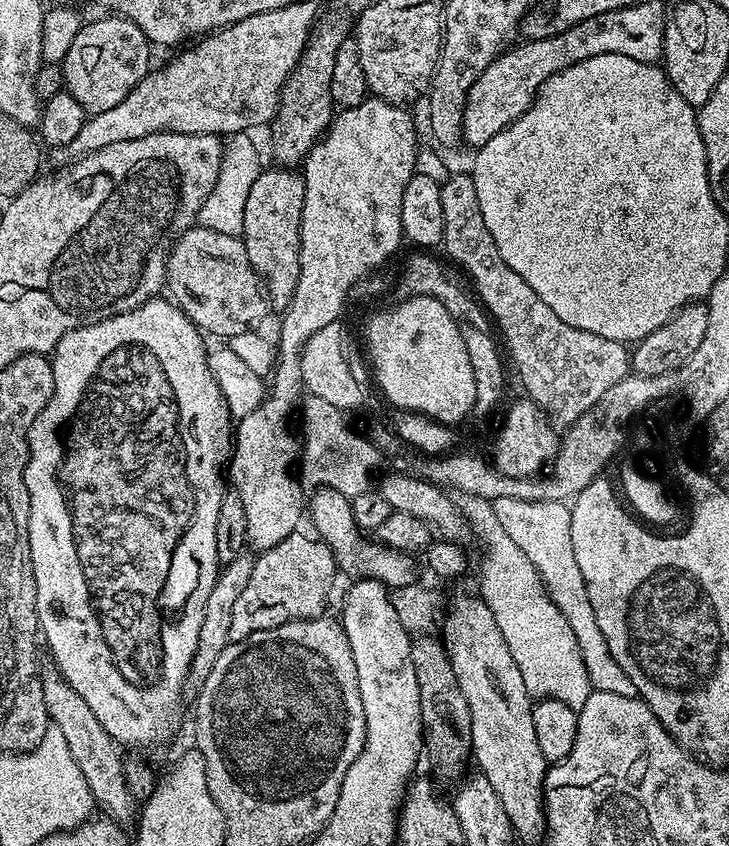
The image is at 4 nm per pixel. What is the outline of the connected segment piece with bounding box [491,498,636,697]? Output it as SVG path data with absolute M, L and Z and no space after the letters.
M498 498L491 505L499 522L502 523L502 528L506 533L511 534L514 544L526 554L530 562L534 563L535 569L538 570L539 576L543 580L548 596L561 610L563 617L570 623L575 640L579 644L579 650L583 654L583 662L587 668L588 677L591 678L593 689L599 692L620 694L623 697L636 696L636 687L630 681L630 678L626 678L626 674L618 666L618 662L614 661L613 656L609 654L606 638L602 638L602 630L599 629L598 622L594 622L594 608L591 606L589 595L586 593L585 578L582 576L582 570L579 569L578 562L575 561L574 548L571 541L571 507L563 501L528 503L524 499L512 498Z

